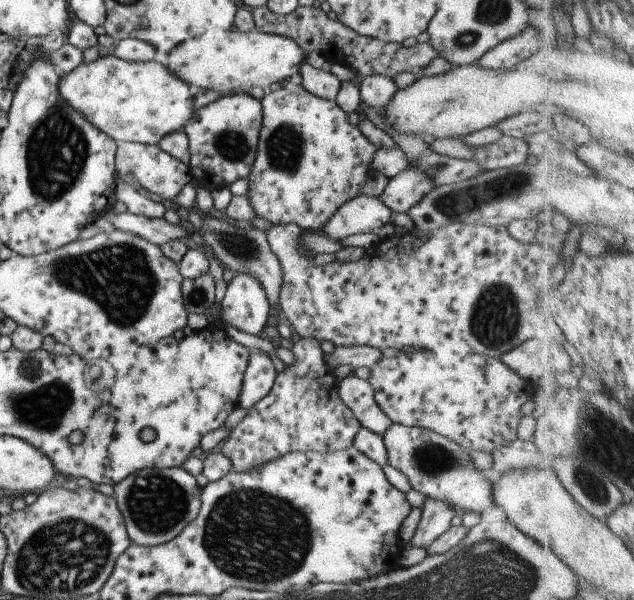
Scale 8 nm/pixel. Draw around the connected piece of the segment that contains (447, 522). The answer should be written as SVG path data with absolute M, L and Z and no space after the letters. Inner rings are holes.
M431 497L426 498L422 511L421 521L408 543L427 550L451 526L457 512L453 505Z

